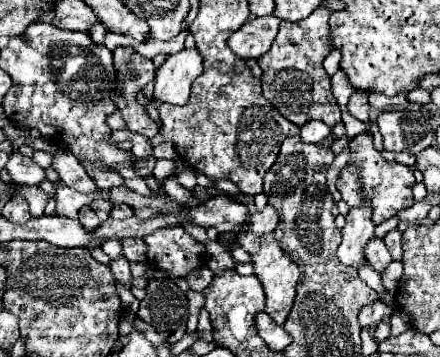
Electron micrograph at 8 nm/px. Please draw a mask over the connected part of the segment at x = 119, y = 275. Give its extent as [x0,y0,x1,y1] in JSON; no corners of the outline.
[109,255,131,287]

